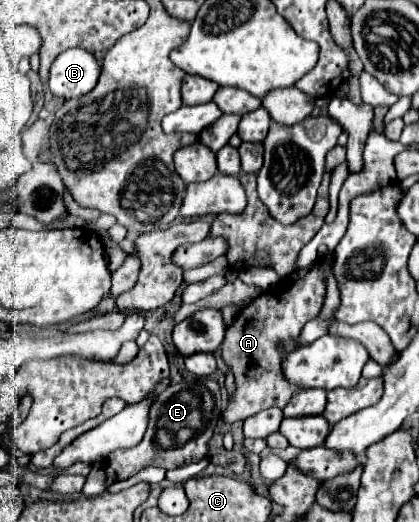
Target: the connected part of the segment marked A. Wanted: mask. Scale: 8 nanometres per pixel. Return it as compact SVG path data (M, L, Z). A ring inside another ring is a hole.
M316 260L312 266L298 268L288 278L274 284L268 292L264 290L254 304L240 310L234 324L228 328L224 344L222 344L222 358L228 368L232 368L236 376L236 392L228 400L226 410L222 412L222 422L234 424L238 420L246 420L248 416L258 414L260 410L284 404L298 392L298 386L292 386L284 380L280 362L286 352L292 350L290 340L296 338L302 326L318 318L326 298L326 270L330 268L330 260ZM278 340L286 340L288 346L278 348Z

